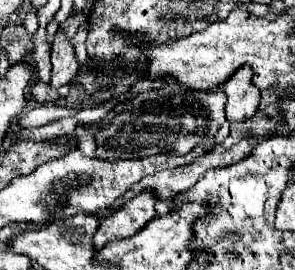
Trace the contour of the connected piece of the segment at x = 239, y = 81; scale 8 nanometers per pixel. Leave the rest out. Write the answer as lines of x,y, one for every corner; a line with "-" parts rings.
242,66
228,84
222,86
228,96
226,102
226,116
228,122
242,122
254,116
260,104
260,90
252,84
252,70
250,66

